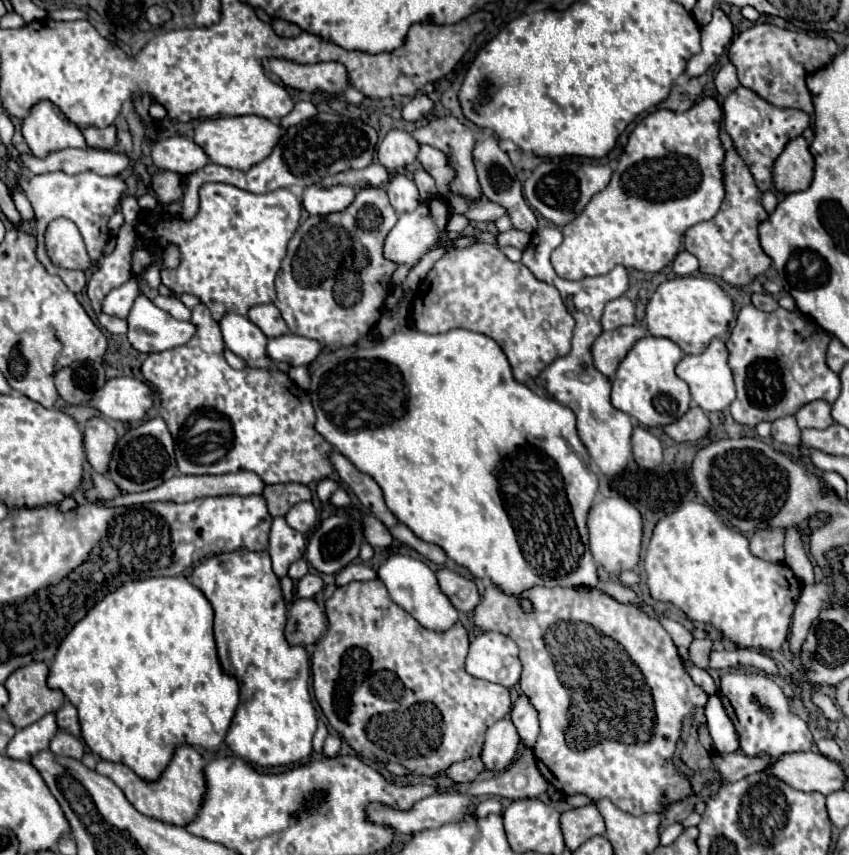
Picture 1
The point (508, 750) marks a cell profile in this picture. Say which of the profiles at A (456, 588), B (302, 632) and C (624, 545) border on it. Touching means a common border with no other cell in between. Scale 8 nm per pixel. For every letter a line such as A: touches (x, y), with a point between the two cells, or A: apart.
A: apart
B: apart
C: apart

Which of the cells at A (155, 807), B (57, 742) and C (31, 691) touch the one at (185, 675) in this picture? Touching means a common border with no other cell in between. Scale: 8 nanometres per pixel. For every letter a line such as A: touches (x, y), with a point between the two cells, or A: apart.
A: touches (163, 770)
B: touches (84, 743)
C: touches (52, 687)

